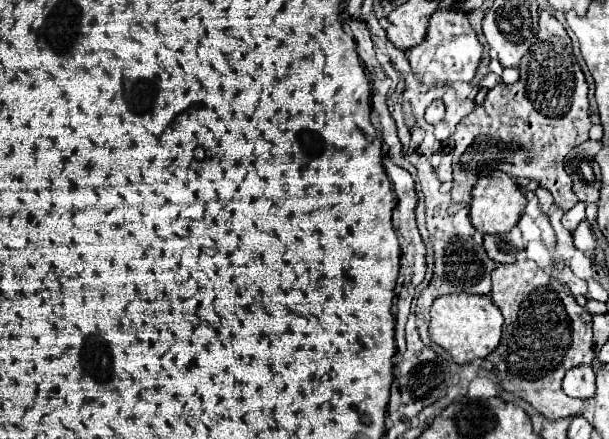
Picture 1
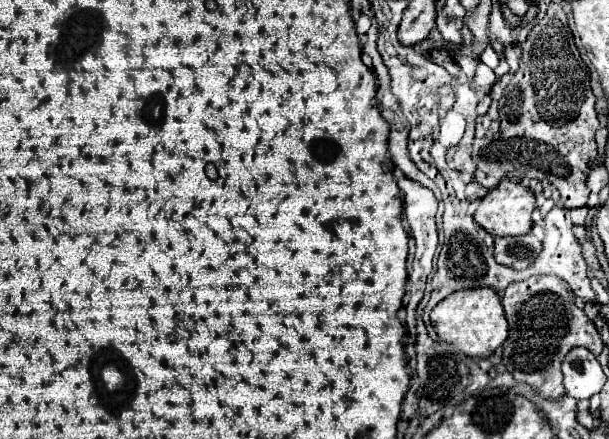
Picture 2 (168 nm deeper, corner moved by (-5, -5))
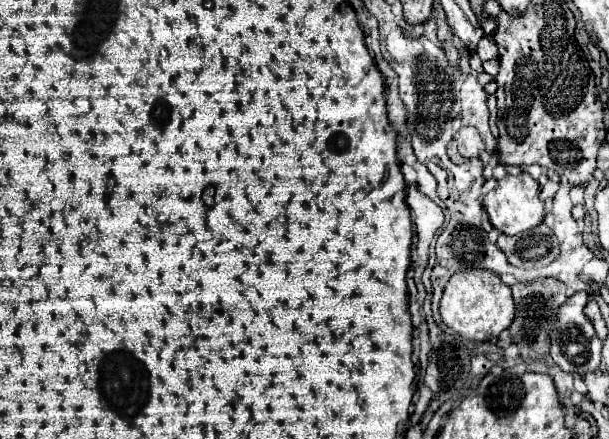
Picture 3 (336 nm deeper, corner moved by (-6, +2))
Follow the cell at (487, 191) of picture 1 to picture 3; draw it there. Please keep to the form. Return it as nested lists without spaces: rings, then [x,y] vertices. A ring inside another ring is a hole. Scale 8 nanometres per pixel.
[[[527,172],[507,174],[505,178],[497,180],[497,186],[485,194],[483,208],[489,214],[493,228],[497,228],[503,234],[519,234],[519,232],[531,230],[539,222],[543,222],[543,216],[545,216],[543,202],[539,198],[539,184]]]

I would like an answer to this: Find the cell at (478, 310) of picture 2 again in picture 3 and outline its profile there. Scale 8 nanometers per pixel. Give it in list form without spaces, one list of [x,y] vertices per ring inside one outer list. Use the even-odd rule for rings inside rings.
[[[459,272],[451,276],[441,298],[441,320],[459,336],[467,340],[487,342],[495,340],[503,330],[507,330],[515,316],[515,306],[511,298],[511,288],[501,282],[495,272]]]

